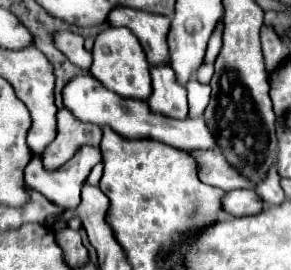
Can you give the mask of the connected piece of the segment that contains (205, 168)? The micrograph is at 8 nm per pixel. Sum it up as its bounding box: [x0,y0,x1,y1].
[192,151,256,191]

